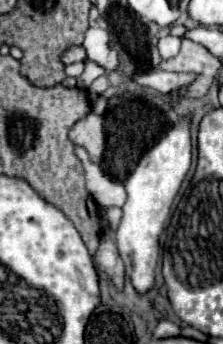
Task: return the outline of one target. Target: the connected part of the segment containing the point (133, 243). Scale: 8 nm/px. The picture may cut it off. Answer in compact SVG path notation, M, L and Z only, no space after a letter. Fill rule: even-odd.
M180 116L178 122L170 126L166 138L160 138L138 162L136 170L126 180L126 202L122 206L122 220L116 230L116 246L120 258L126 266L126 276L130 276L138 292L148 292L154 284L154 270L158 262L158 244L164 230L164 222L170 214L174 196L180 190L184 176L192 164L192 136L190 136L192 116Z

